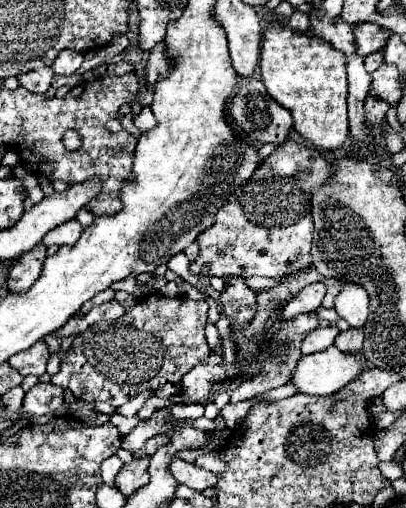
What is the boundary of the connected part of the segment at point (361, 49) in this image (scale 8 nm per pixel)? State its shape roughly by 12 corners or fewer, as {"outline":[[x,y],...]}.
{"outline":[[353,24],[355,52],[367,56],[385,46],[381,26]]}

